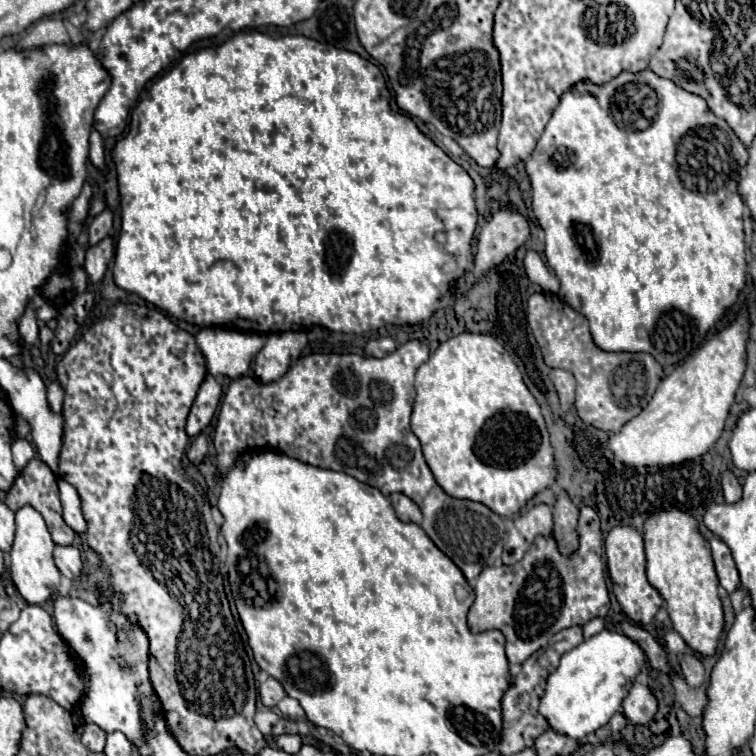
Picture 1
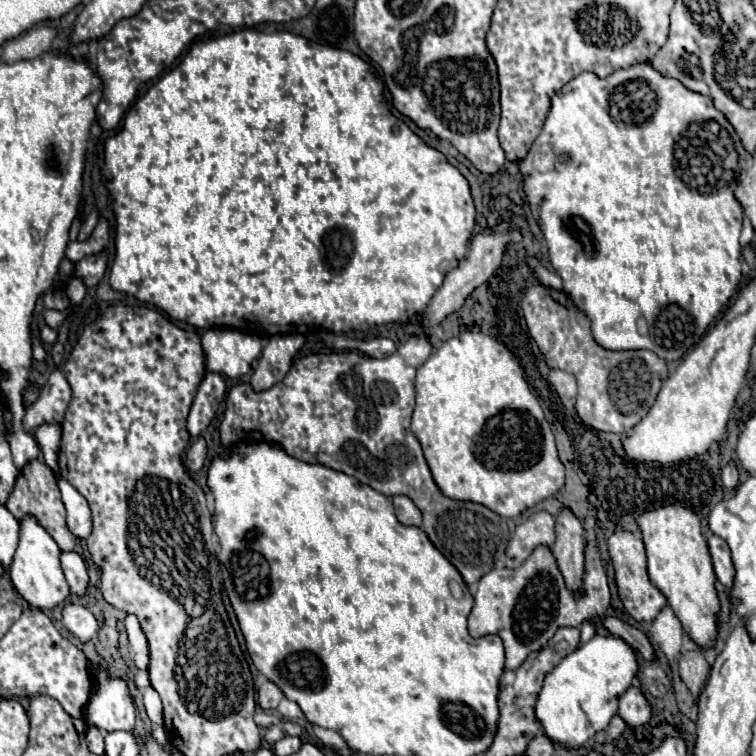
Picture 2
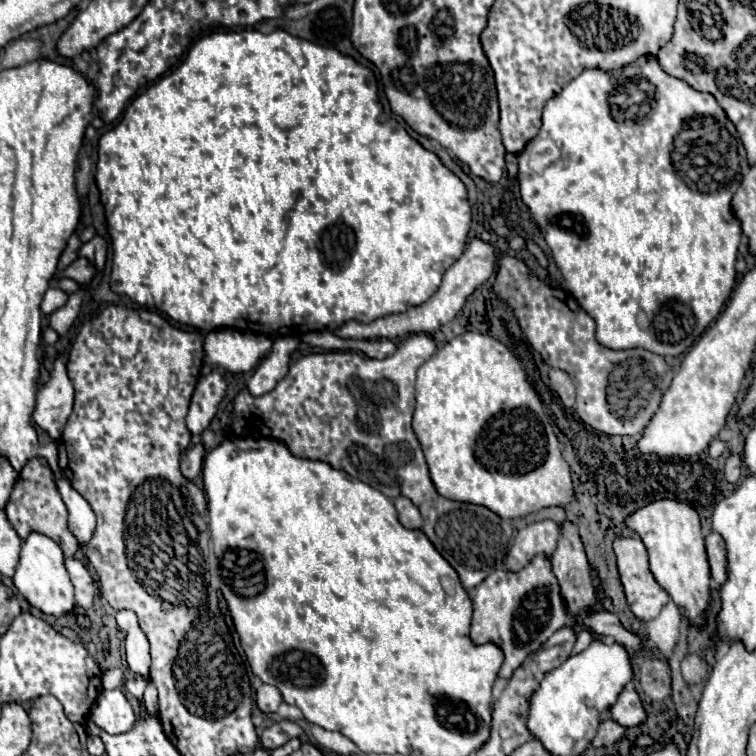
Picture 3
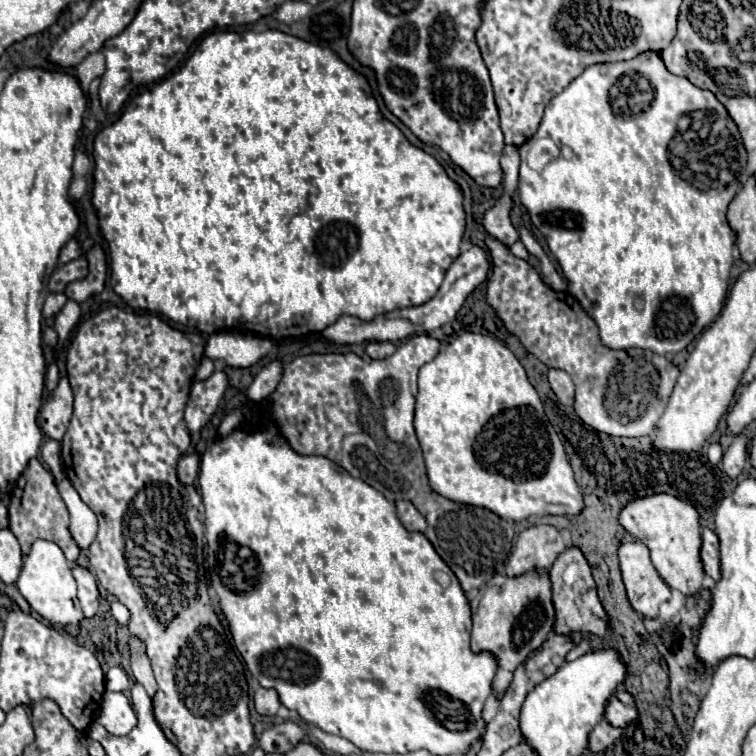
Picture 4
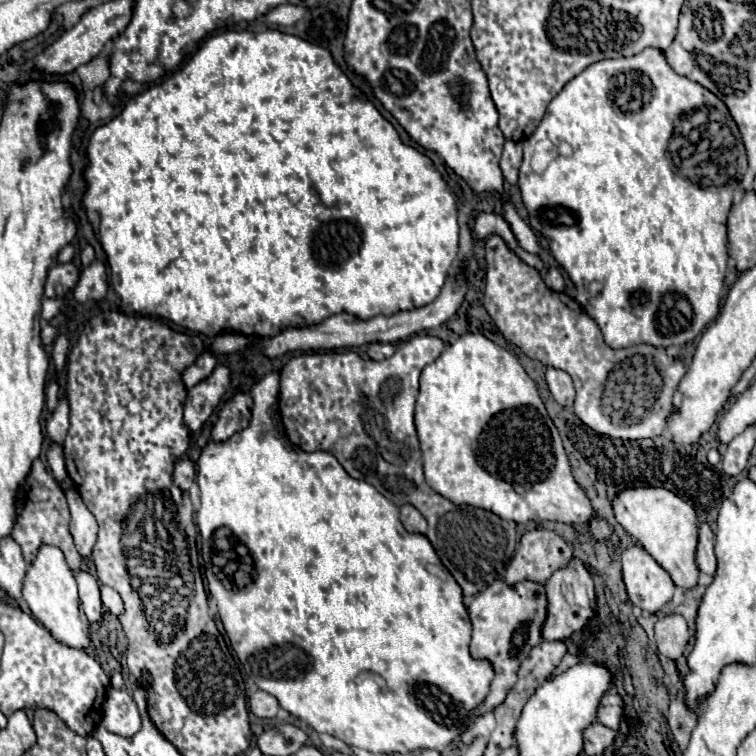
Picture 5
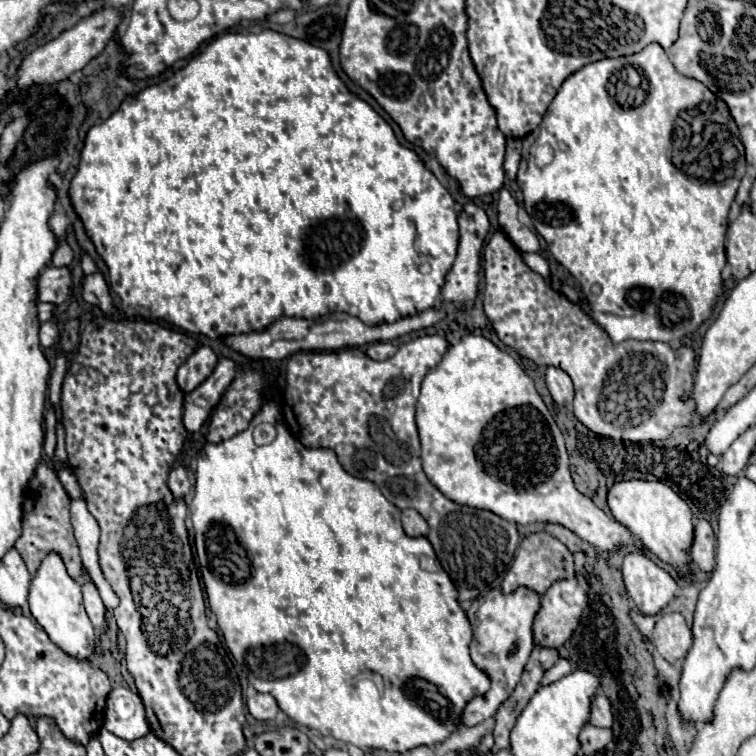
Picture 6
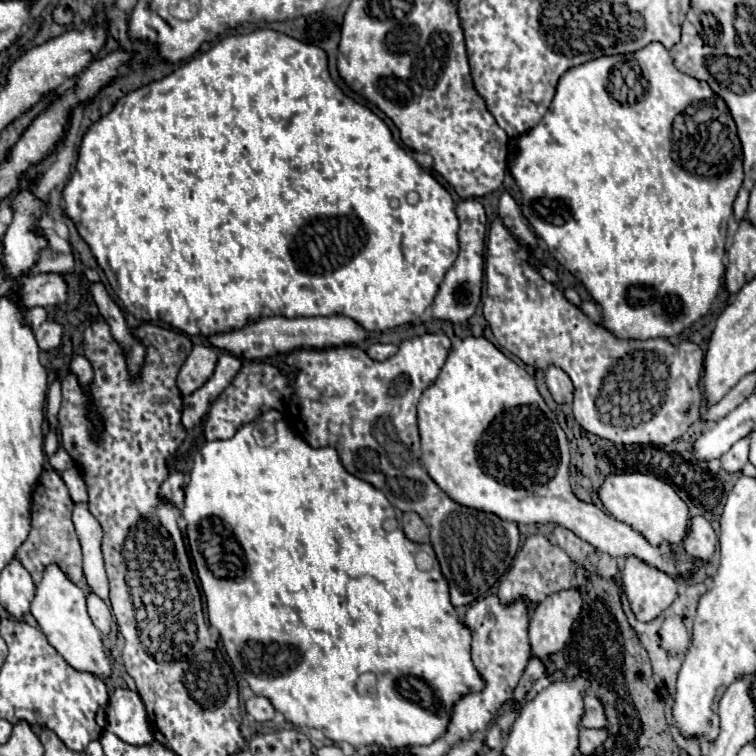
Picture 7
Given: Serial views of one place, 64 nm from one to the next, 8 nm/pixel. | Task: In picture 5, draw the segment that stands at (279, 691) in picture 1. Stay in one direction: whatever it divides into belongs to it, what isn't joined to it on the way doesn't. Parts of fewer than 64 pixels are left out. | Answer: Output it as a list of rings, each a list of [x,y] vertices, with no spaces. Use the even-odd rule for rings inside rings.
[[[256,690],[250,696],[250,708],[260,718],[274,718],[278,708],[280,708],[280,704],[278,704],[278,700],[272,694],[268,694],[264,690]]]

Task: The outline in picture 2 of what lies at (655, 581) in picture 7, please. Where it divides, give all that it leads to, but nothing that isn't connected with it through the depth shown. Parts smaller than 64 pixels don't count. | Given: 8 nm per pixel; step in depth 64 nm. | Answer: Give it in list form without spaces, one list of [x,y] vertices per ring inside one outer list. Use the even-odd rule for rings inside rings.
[[[614,532],[608,538],[608,554],[612,558],[614,566],[614,576],[616,576],[616,586],[618,586],[618,596],[626,608],[626,612],[636,620],[636,622],[652,622],[656,614],[666,606],[666,596],[650,582],[648,570],[646,570],[646,552],[644,552],[644,542],[636,538],[632,532]]]

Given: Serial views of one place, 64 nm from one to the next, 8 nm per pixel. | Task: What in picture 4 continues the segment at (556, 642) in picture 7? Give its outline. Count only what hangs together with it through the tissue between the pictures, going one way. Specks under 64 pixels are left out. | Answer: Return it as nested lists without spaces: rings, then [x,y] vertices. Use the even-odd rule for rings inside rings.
[[[566,546],[566,550],[554,560],[552,568],[548,570],[550,580],[552,580],[552,590],[554,590],[554,606],[556,606],[556,624],[554,632],[560,634],[570,634],[570,632],[592,632],[600,638],[606,638],[612,628],[608,628],[608,614],[604,612],[598,594],[596,594],[596,584],[590,572],[590,564],[586,562],[584,554],[576,546]]]

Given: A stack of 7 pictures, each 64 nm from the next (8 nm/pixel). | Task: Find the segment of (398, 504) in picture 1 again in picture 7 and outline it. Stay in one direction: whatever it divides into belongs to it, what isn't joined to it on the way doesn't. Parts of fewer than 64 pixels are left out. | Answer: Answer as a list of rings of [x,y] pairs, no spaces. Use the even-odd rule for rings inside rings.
[[[404,512],[402,528],[404,528],[404,534],[410,540],[414,540],[414,542],[430,542],[428,526],[420,520],[420,516],[416,516],[416,512]]]

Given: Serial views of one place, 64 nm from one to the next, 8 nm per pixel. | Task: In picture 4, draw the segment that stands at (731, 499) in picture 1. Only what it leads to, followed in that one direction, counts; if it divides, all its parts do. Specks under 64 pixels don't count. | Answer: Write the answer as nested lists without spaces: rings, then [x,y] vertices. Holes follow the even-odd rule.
[[[736,436],[734,442],[730,444],[730,448],[724,452],[724,472],[730,476],[730,478],[738,478],[744,464],[746,464],[746,446],[748,446],[748,440],[744,436]]]

